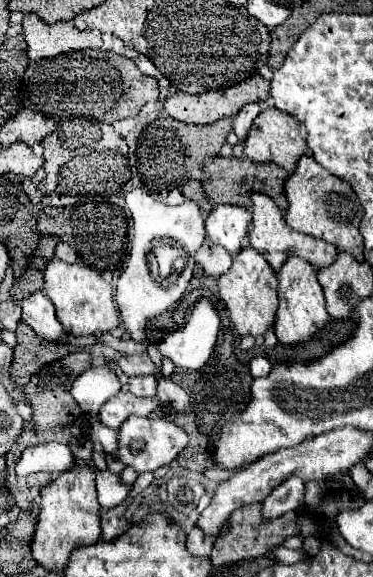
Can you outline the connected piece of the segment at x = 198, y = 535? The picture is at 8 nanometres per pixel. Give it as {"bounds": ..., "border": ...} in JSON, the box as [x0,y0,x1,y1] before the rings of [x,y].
{"bounds":[187,525,227,557],"border":[[[223,525],[223,529],[217,533],[217,535],[205,535],[201,529],[191,529],[191,533],[187,535],[187,549],[199,557],[209,557],[211,553],[211,547],[213,547],[213,541],[225,533],[227,525]]]}

